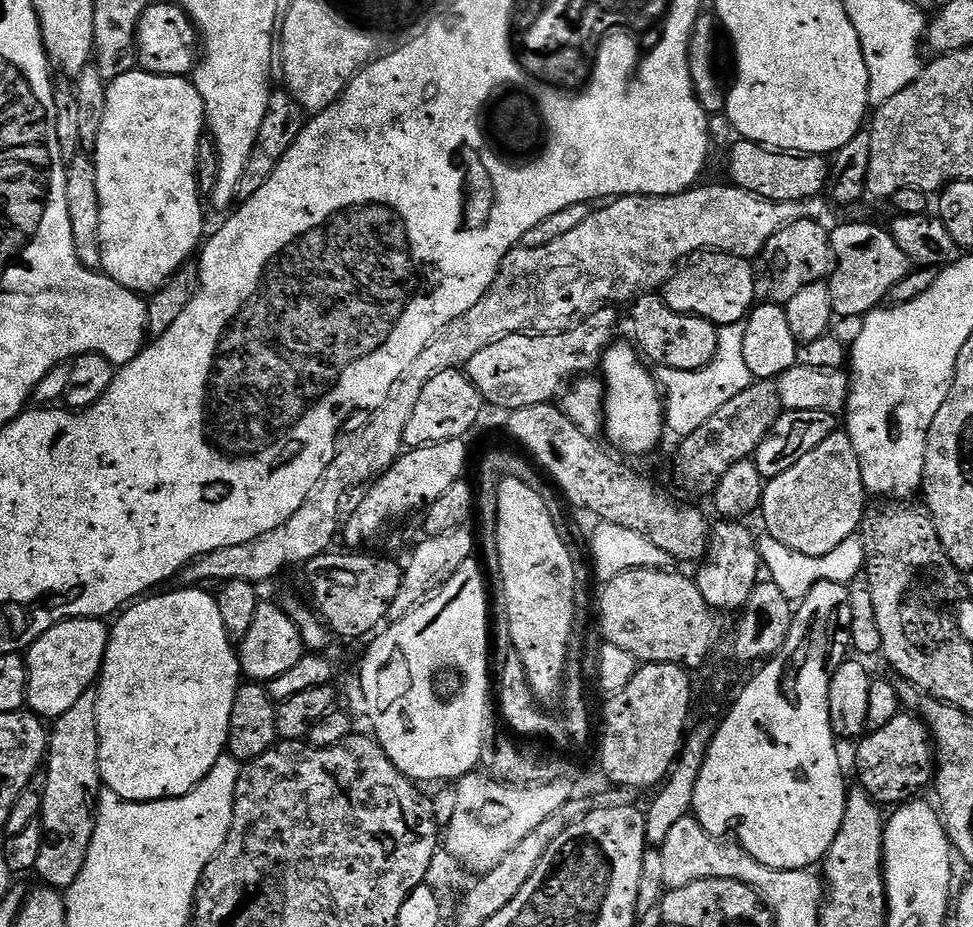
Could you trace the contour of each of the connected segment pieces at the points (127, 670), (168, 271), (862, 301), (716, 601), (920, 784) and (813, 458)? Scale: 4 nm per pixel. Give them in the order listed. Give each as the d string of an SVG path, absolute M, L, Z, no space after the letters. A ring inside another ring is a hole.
M180 586L177 592L164 592L140 598L131 606L125 607L115 617L116 625L111 625L106 646L106 658L100 671L98 681L98 758L100 759L100 778L107 791L118 794L121 800L133 804L148 804L152 800L173 800L179 796L190 794L210 774L214 762L225 755L228 747L228 731L230 730L230 710L234 710L236 689L242 683L242 673L234 642L226 634L226 626L222 626L222 614L218 611L216 597L203 593L197 586Z
M133 70L122 74L122 78L111 81L108 84L106 114L102 118L102 130L98 130L98 142L96 143L94 153L96 173L98 174L98 198L100 199L100 209L102 210L102 218L100 219L102 262L100 263L100 268L104 275L114 282L118 282L123 288L129 288L131 292L141 294L158 293L180 268L187 265L197 255L198 249L205 239L204 208L200 205L202 195L199 186L196 184L196 155L198 154L199 142L201 137L205 135L205 132L204 103L198 94L195 83L191 79L182 76L156 76L153 72Z
M840 224L830 232L832 238L832 255L834 257L834 267L827 281L832 299L832 311L837 317L857 316L863 318L869 312L881 307L888 300L890 290L906 278L910 271L910 261L908 255L902 251L887 227L879 228L876 224Z
M720 522L712 529L712 546L706 559L699 565L700 573L694 579L702 598L717 613L739 613L752 597L752 591L762 576L760 550L757 537L744 522Z
M915 714L895 716L882 730L869 731L855 748L859 787L881 806L906 804L933 783L934 741L928 725Z
M837 430L830 434L830 438L826 438L826 442L822 442L822 446L814 446L806 458L794 462L786 474L765 483L762 503L764 524L768 527L765 529L767 535L778 538L778 542L782 542L782 546L790 546L790 550L798 550L798 554L830 554L830 550L842 546L846 538L861 531L866 515L864 500L866 501L866 493L858 454L854 454L854 446L847 431Z

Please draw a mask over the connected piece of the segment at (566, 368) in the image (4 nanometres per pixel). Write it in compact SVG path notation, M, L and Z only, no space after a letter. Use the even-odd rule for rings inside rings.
M602 306L597 312L587 316L581 324L570 329L569 332L502 336L490 346L486 346L486 350L478 350L478 354L474 354L474 358L470 358L470 362L466 366L470 382L474 382L485 405L491 407L493 404L496 408L515 410L555 401L569 382L595 373L601 367L604 353L608 351L609 344L614 340L612 331L616 328L616 316L612 312L615 311L611 307Z

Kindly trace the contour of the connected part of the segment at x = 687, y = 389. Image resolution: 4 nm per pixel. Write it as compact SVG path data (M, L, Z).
M743 323L725 324L720 328L718 350L712 361L702 370L670 370L660 368L658 383L664 398L664 423L667 431L683 438L694 434L709 418L714 418L730 398L738 398L742 390L754 383L750 374L750 366L746 366L746 357L742 355L743 340L746 330Z

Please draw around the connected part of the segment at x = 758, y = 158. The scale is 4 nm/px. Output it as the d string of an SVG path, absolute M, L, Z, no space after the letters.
M743 138L735 141L737 144L728 152L728 172L732 175L731 183L737 188L746 190L750 194L760 196L764 200L773 200L774 202L794 202L799 200L817 199L825 191L830 164L824 156L809 156L807 154L793 154L782 152L764 147L762 144L756 144L752 140Z

